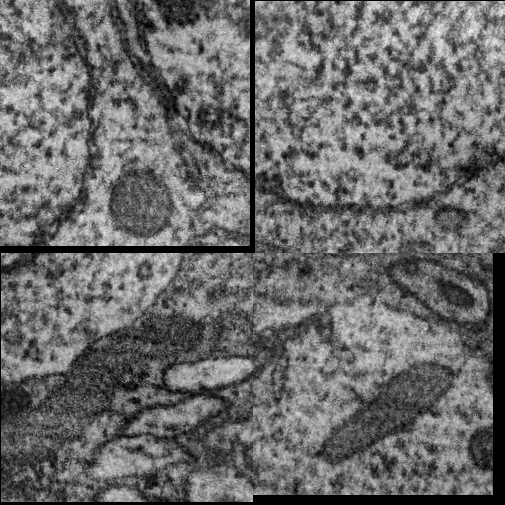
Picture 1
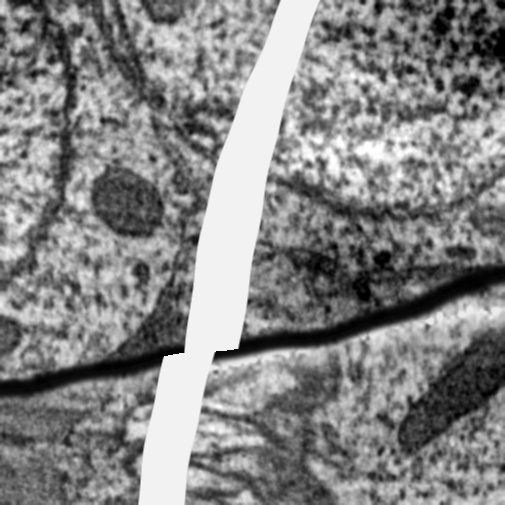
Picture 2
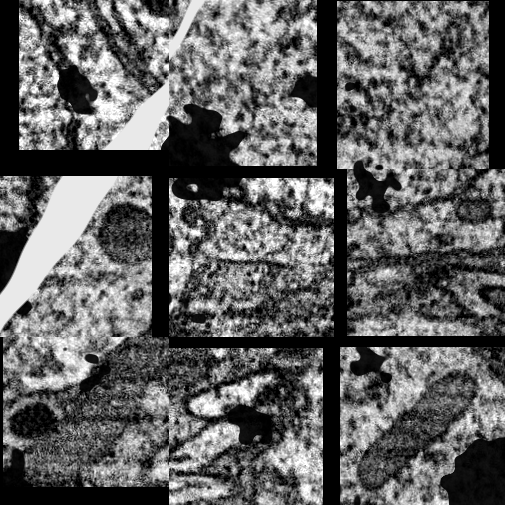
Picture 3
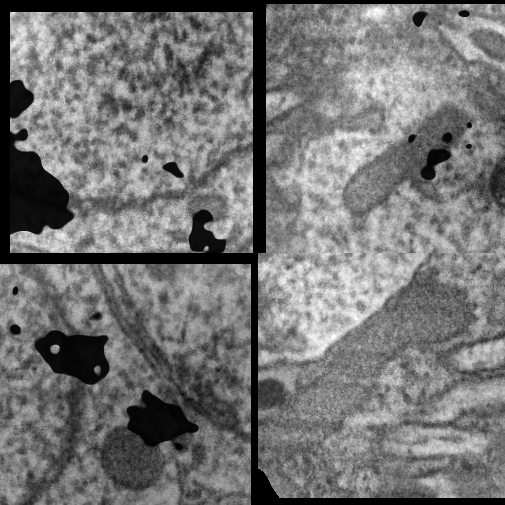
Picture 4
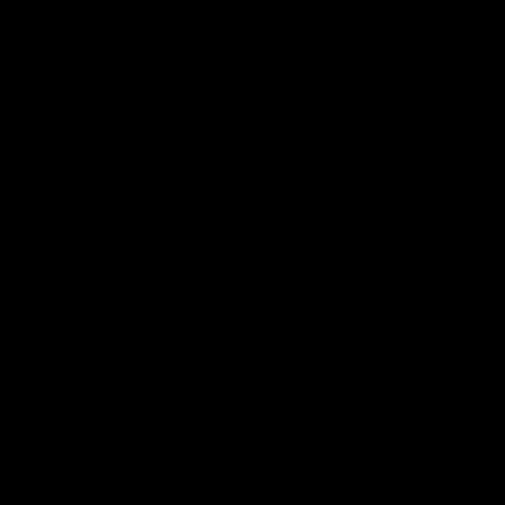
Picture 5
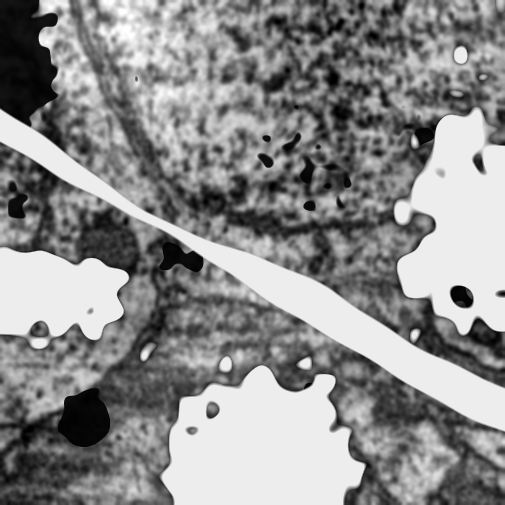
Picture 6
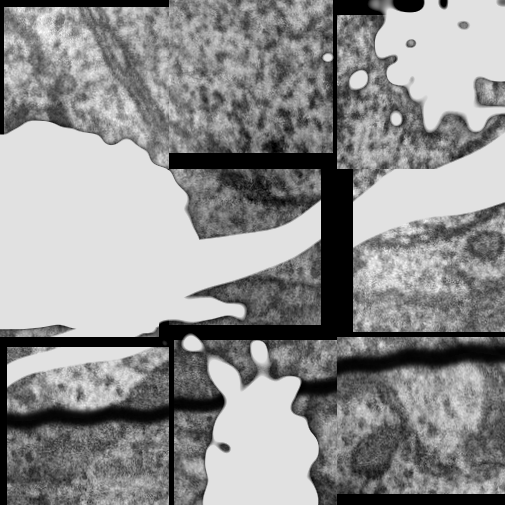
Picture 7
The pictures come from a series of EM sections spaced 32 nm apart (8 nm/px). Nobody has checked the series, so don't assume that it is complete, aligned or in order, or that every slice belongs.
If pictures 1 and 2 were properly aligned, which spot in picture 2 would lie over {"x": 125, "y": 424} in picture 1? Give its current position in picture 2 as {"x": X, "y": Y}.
{"x": 145, "y": 387}

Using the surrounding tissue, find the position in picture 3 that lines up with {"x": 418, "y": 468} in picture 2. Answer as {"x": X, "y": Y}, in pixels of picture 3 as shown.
{"x": 382, "y": 501}

